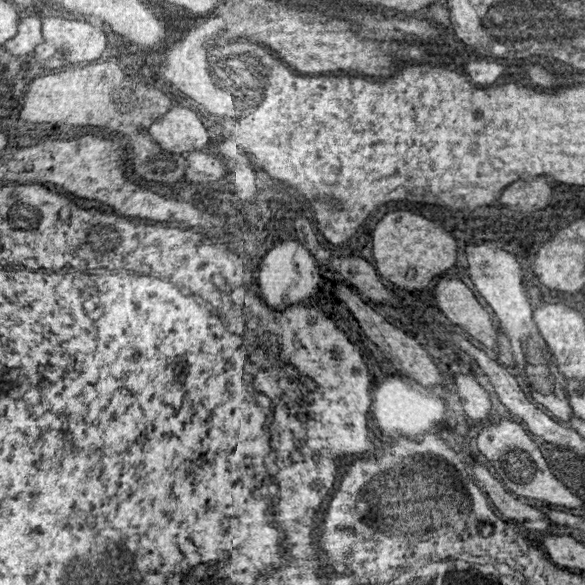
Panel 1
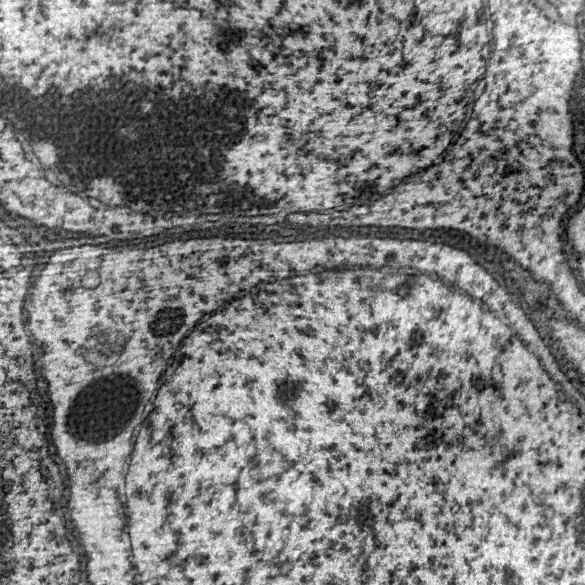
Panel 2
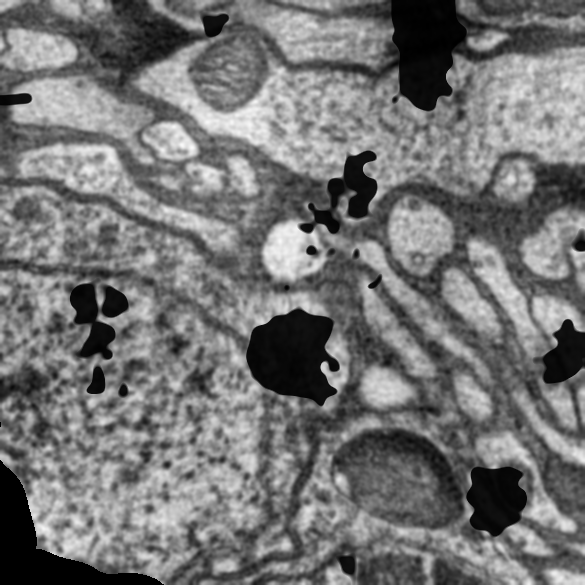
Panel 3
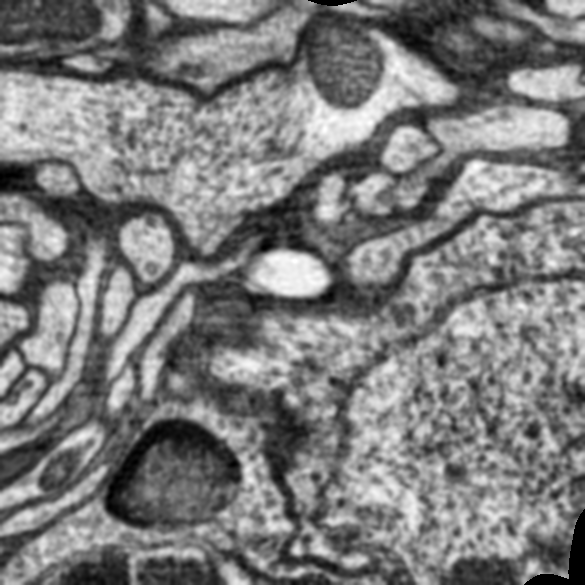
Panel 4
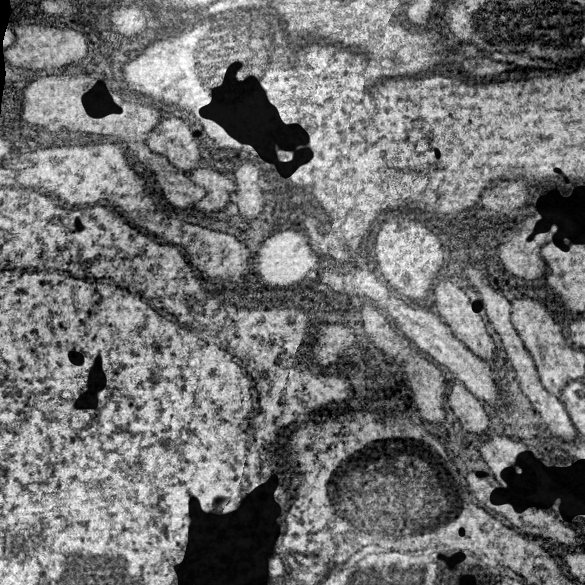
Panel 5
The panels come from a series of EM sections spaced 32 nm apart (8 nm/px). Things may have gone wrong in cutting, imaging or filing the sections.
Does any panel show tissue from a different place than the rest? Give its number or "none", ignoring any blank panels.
2

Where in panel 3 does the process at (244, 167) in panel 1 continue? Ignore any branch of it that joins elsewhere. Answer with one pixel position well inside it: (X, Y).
(242, 179)

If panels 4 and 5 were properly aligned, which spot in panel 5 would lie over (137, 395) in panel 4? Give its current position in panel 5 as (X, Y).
(445, 412)

